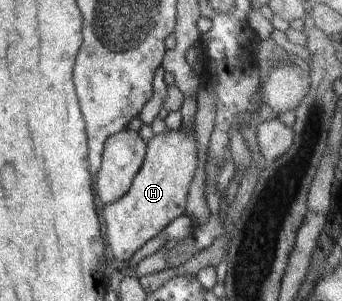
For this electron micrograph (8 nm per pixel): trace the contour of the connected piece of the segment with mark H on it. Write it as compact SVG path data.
M182 128L152 137L142 167L126 195L105 205L102 211L106 224L105 239L116 261L126 264L145 243L174 219L186 214L189 187L198 163L196 140L195 133L186 133Z

